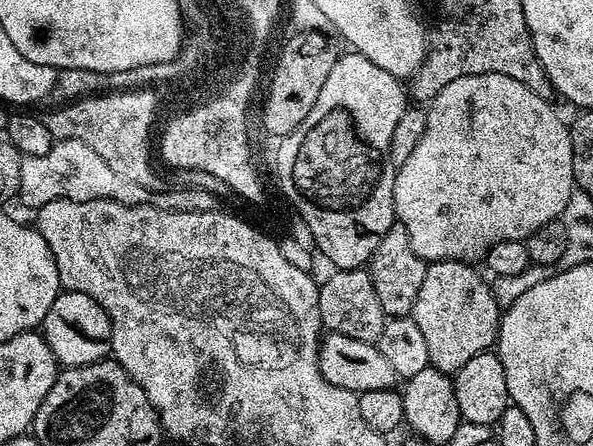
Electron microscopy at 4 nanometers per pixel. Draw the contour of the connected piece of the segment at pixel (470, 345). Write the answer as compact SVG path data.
M449 259L429 264L424 273L424 285L416 295L412 317L424 333L428 345L430 366L448 376L464 369L472 357L491 350L498 337L500 304L491 284L478 276L477 266Z

